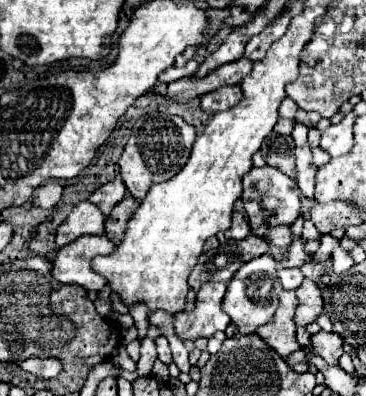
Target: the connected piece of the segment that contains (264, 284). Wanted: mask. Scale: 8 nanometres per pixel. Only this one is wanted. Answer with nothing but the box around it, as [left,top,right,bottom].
[223,254,283,334]

